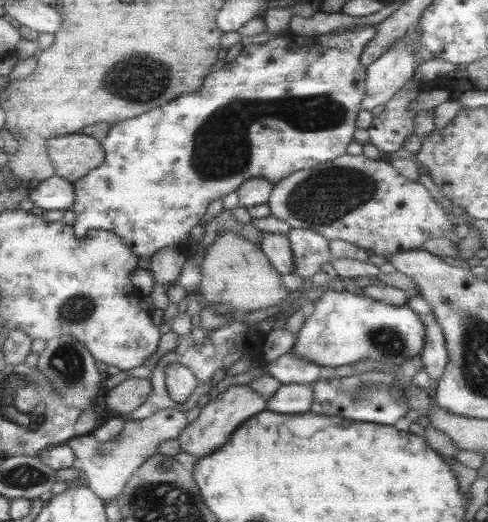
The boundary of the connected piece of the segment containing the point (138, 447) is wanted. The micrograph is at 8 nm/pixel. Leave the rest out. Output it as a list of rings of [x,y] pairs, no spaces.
[[[164,408],[146,419],[126,420],[119,435],[106,443],[98,441],[92,434],[70,438],[66,443],[75,455],[73,466],[83,471],[88,487],[106,506],[122,493],[130,476],[149,457],[157,454],[160,445],[169,439],[178,439],[183,429],[190,424],[187,418],[190,417],[183,411]]]

